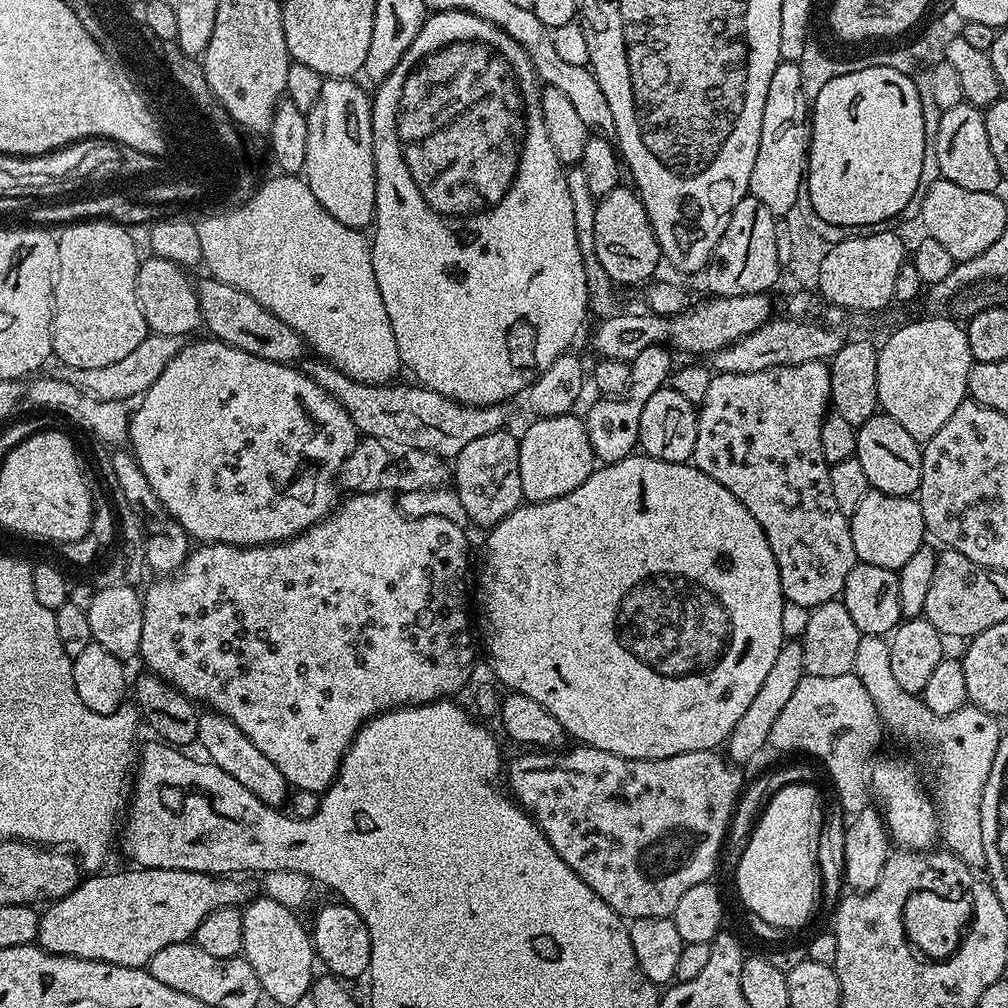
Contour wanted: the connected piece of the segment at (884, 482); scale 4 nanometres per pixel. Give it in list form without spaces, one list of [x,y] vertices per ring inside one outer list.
[[[877,414],[856,429],[855,460],[862,462],[862,470],[866,473],[869,485],[875,491],[885,492],[891,496],[912,496],[920,491],[922,478],[921,445],[894,418]]]

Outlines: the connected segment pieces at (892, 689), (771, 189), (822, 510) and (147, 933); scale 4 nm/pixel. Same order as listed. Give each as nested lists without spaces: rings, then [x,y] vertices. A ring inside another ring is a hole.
[[[861,635],[853,672],[869,691],[870,698],[874,700],[883,727],[890,732],[896,730],[914,744],[924,744],[925,750],[928,751],[928,776],[932,779],[930,799],[936,805],[938,832],[942,837],[942,844],[944,840],[943,847],[957,856],[967,868],[987,869],[986,846],[982,846],[982,794],[986,790],[986,778],[990,778],[990,766],[994,766],[994,754],[998,754],[1002,735],[1001,721],[981,708],[969,704],[948,716],[934,714],[925,706],[920,696],[907,693],[899,685],[894,670],[891,669],[888,640],[881,636]]]
[[[781,62],[776,65],[774,70],[774,78],[770,78],[770,90],[766,90],[766,106],[762,110],[762,130],[758,138],[758,158],[754,158],[754,170],[750,174],[750,182],[748,190],[751,196],[758,199],[759,202],[765,204],[766,209],[770,210],[776,218],[787,217],[791,208],[797,207],[799,196],[802,196],[802,185],[806,180],[806,169],[808,167],[808,146],[810,143],[810,100],[804,97],[806,86],[802,82],[802,74],[800,73],[800,65],[796,62]]]
[[[825,361],[802,362],[800,365],[778,365],[770,369],[757,370],[754,373],[726,373],[717,371],[713,375],[705,400],[699,405],[696,425],[698,426],[698,438],[694,442],[694,454],[691,463],[695,464],[702,474],[710,474],[714,482],[726,486],[750,514],[754,514],[754,522],[762,526],[766,538],[770,542],[770,550],[774,550],[774,562],[778,562],[778,574],[782,582],[782,594],[789,604],[797,604],[809,610],[819,604],[825,604],[837,599],[843,593],[846,586],[846,574],[858,563],[854,550],[854,538],[852,537],[852,525],[849,517],[838,510],[838,501],[830,490],[830,465],[822,454],[822,422],[829,415],[830,401],[832,398],[832,369]]]
[[[133,867],[132,872],[112,872],[109,876],[105,874],[92,874],[87,878],[81,879],[76,888],[70,894],[66,894],[61,900],[49,903],[48,909],[40,912],[40,929],[36,935],[37,941],[41,948],[45,948],[48,952],[53,952],[55,956],[73,956],[74,958],[82,958],[83,960],[101,960],[102,962],[110,962],[118,966],[126,966],[127,968],[143,968],[149,964],[154,958],[154,954],[158,954],[158,950],[162,950],[162,946],[170,946],[171,944],[183,944],[191,941],[195,937],[198,926],[202,922],[202,918],[206,918],[206,914],[210,914],[219,908],[231,908],[240,906],[245,903],[244,888],[239,884],[239,879],[225,878],[222,876],[214,876],[206,872],[191,872],[190,870],[178,870],[177,868],[138,868]]]

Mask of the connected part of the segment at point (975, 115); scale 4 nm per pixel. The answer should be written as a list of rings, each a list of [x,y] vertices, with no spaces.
[[[965,102],[943,109],[938,127],[937,154],[941,177],[954,182],[954,186],[979,192],[996,192],[999,189],[1002,177],[990,150],[990,138],[986,138],[984,112],[973,104]]]

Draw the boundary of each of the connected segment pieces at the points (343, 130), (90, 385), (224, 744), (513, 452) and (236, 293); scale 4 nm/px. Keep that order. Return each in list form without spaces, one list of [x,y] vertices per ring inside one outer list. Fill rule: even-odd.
[[[352,78],[325,79],[318,102],[306,113],[308,133],[306,134],[306,162],[302,173],[308,181],[314,198],[342,226],[361,230],[373,223],[376,214],[376,163],[374,162],[374,142],[372,141],[372,102],[369,93],[364,93]]]
[[[154,332],[142,342],[138,342],[138,346],[134,346],[134,350],[130,350],[130,354],[126,354],[126,358],[120,359],[119,362],[110,362],[110,366],[101,368],[64,368],[62,379],[76,388],[94,394],[98,400],[132,402],[143,396],[150,386],[154,386],[158,374],[162,374],[162,370],[170,366],[170,362],[179,354],[185,343],[185,337]]]
[[[211,710],[203,711],[199,718],[196,738],[197,745],[202,746],[207,752],[205,755],[211,763],[225,770],[226,774],[230,774],[236,781],[241,782],[242,786],[246,786],[262,803],[274,809],[279,809],[284,806],[283,803],[287,803],[290,786],[284,775],[242,734],[242,730],[234,726],[224,715]]]
[[[501,430],[482,434],[482,438],[474,438],[474,442],[467,444],[454,457],[454,493],[461,500],[473,525],[481,524],[484,530],[490,530],[525,503],[522,474],[518,474],[519,449],[519,439],[515,435],[512,437],[508,430]]]
[[[207,279],[196,284],[196,293],[200,303],[203,327],[205,329],[208,327],[212,331],[209,333],[215,339],[234,346],[238,350],[246,350],[246,354],[266,358],[270,362],[295,365],[305,359],[306,345],[304,339],[298,334],[298,330],[286,326],[282,318],[278,318],[269,308],[262,306],[262,302],[250,298],[250,294],[221,280]]]

